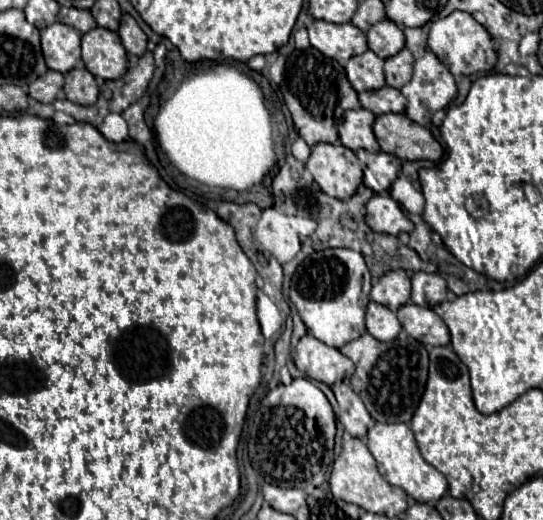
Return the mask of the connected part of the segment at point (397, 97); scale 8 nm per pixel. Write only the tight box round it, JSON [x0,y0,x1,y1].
[360,86,406,116]

